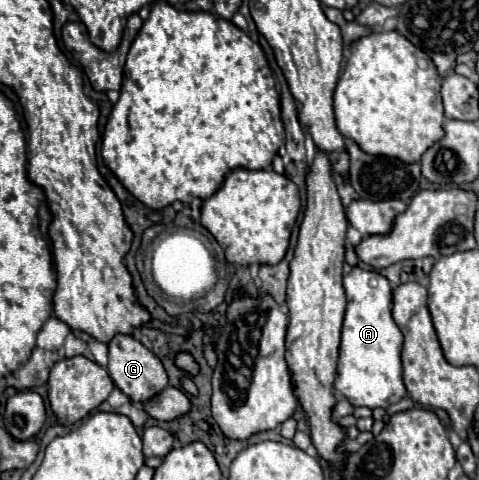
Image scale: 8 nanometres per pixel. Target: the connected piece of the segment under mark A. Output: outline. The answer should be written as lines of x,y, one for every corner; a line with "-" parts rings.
355,266
343,280
347,310
341,330
335,390
339,390
353,406
387,408
407,394
401,378
403,334
391,318
391,284
379,272
361,270
359,266

